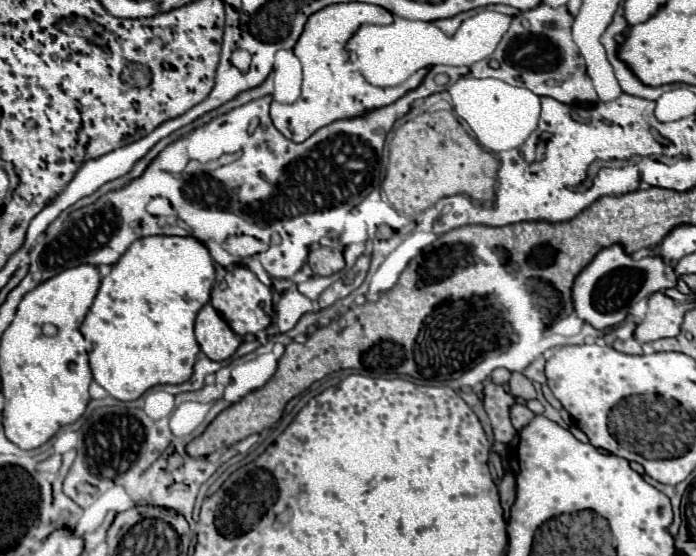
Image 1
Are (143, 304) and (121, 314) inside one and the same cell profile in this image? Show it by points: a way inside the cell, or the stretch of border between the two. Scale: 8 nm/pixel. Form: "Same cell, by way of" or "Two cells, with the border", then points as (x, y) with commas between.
Same cell, by way of (131, 309)

